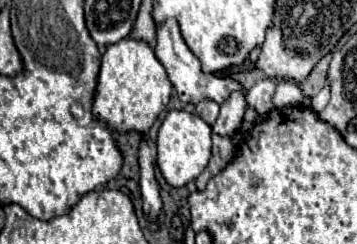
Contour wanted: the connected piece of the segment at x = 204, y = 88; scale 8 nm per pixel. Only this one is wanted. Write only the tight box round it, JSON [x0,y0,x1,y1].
[154,19,240,105]

